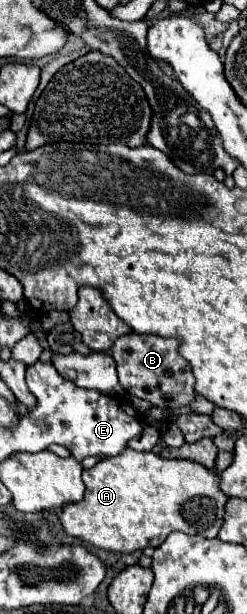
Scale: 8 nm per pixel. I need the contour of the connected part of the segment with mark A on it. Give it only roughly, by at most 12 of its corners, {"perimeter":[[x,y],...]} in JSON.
{"perimeter":[[124,449],[84,469],[68,535],[120,553],[214,539],[228,495],[194,461]]}

